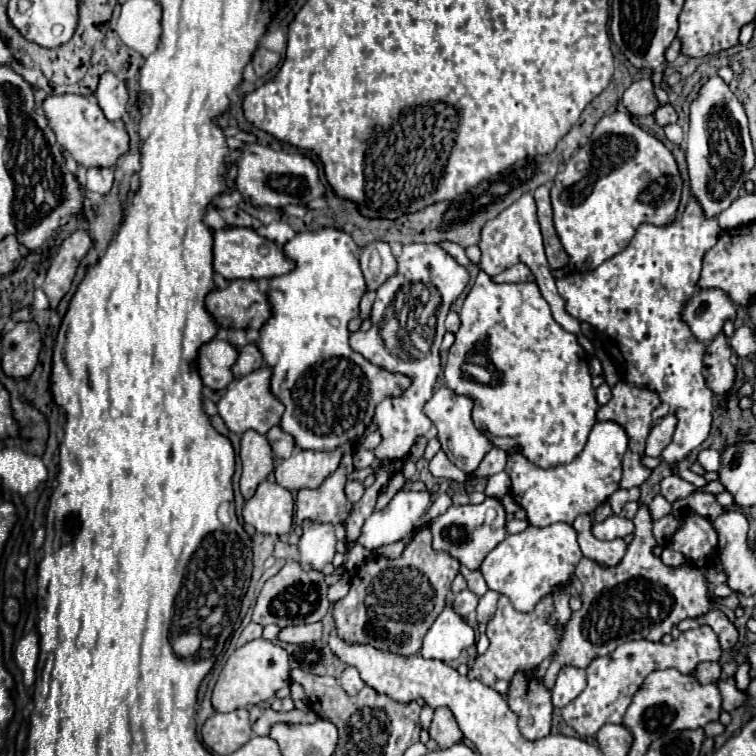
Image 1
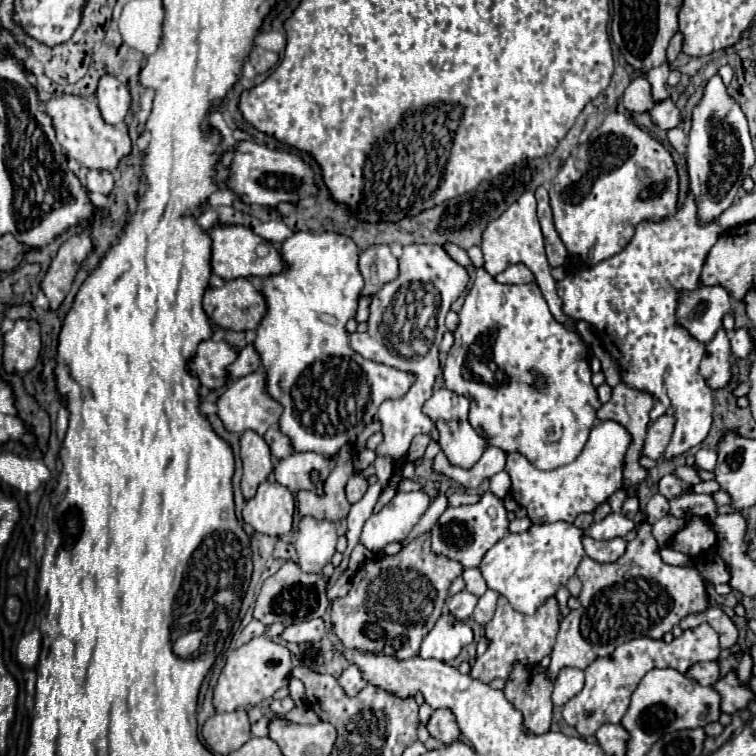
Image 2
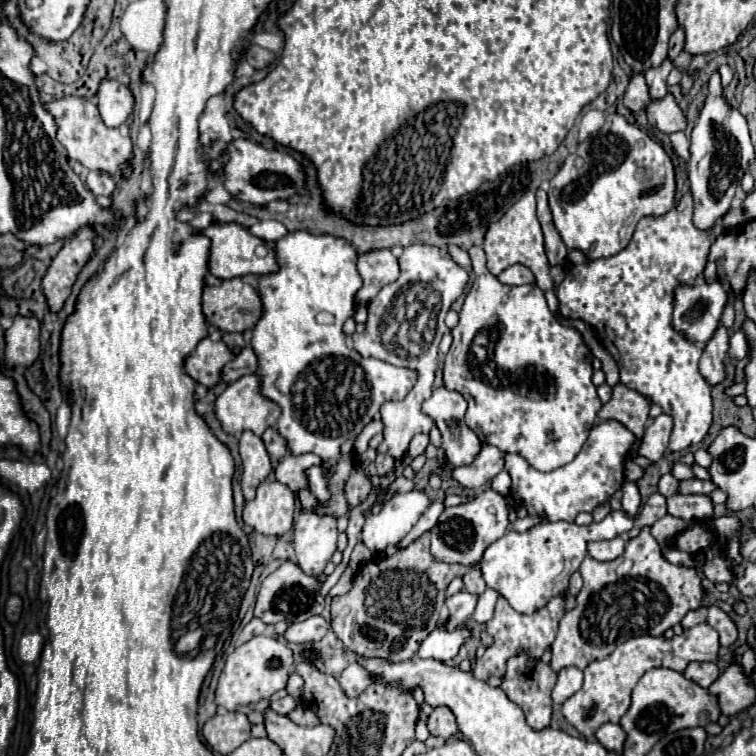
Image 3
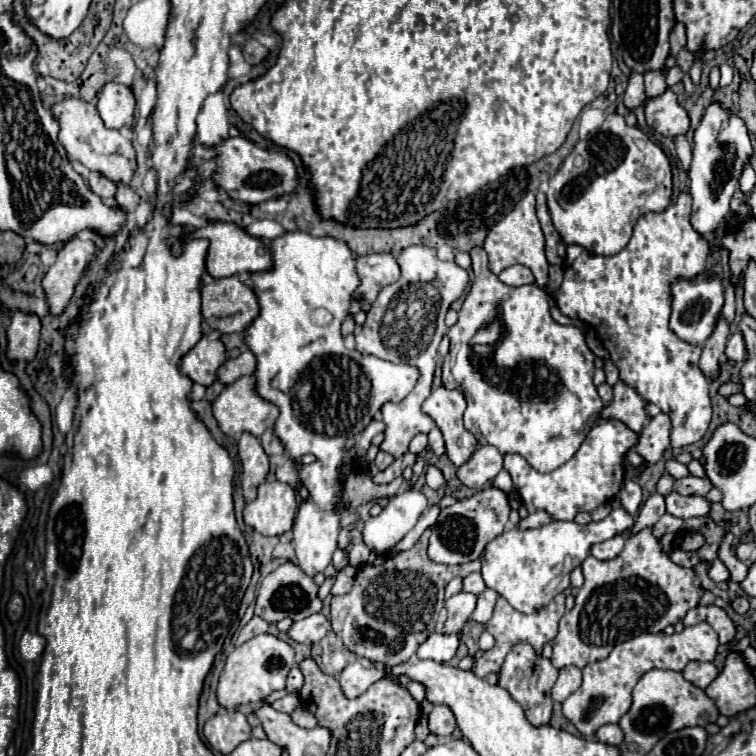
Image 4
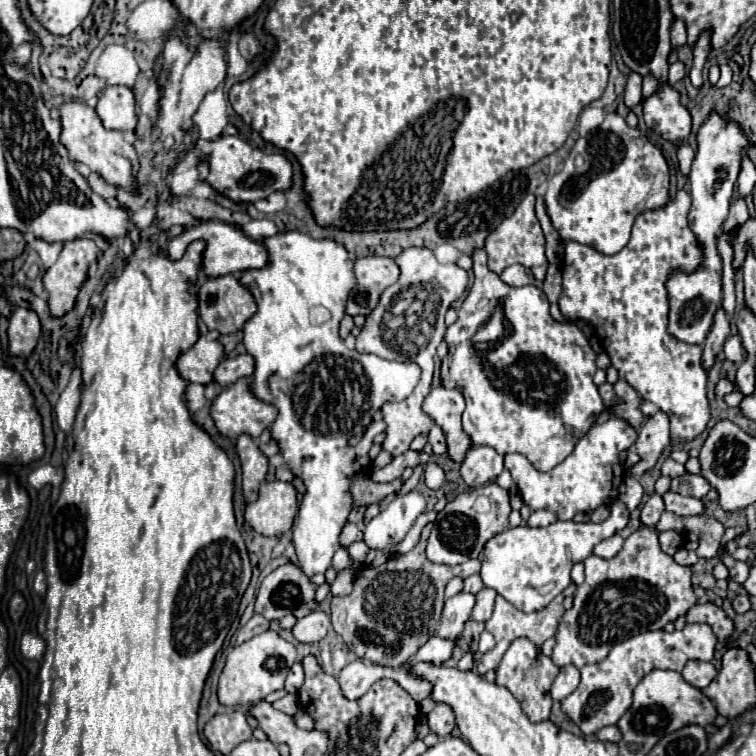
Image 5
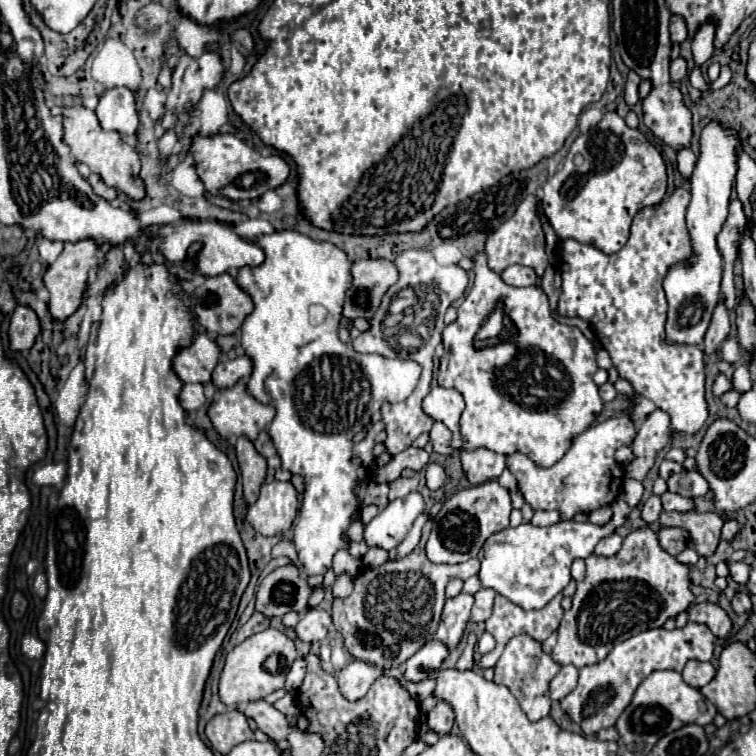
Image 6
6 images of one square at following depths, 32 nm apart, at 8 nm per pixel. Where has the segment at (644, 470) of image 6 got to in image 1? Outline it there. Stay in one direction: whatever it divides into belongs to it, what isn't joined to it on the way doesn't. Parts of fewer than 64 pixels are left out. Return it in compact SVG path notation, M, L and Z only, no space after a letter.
M668 414L660 420L660 424L656 424L650 430L650 436L646 440L646 456L660 456L662 450L672 442L676 430L676 416Z

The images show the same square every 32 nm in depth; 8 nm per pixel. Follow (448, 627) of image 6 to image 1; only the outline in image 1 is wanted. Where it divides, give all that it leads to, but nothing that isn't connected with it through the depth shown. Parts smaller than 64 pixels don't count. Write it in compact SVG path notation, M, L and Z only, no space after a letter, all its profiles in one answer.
M462 590L462 592L458 592L454 596L454 610L462 618L466 618L468 614L472 614L476 610L476 606L478 606L478 596L474 592L470 592L470 590Z

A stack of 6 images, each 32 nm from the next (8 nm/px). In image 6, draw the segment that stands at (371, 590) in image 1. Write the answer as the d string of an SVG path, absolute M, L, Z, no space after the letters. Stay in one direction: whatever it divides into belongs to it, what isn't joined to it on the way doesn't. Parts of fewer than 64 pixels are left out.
M426 524L420 544L406 558L388 560L378 568L364 568L354 578L354 592L348 598L334 598L332 622L346 640L346 648L354 658L380 668L396 668L404 664L436 632L448 580L454 576L466 580L478 574L478 558L456 566L432 564L424 552L428 536L430 526Z

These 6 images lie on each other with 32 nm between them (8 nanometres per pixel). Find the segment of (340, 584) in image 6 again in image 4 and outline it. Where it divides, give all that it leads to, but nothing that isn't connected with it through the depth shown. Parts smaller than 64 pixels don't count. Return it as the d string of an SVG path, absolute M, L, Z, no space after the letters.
M346 566L340 574L338 574L338 578L336 578L336 584L332 586L332 596L336 596L336 594L348 594L350 592L350 588L352 588L352 582L354 582L354 574L356 574L356 570L352 568L352 566Z

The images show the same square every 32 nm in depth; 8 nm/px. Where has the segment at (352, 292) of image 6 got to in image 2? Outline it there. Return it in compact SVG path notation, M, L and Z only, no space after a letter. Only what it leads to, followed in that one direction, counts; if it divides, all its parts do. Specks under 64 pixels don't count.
M372 244L360 254L360 272L364 276L362 296L376 294L386 282L398 276L398 262L386 244Z

